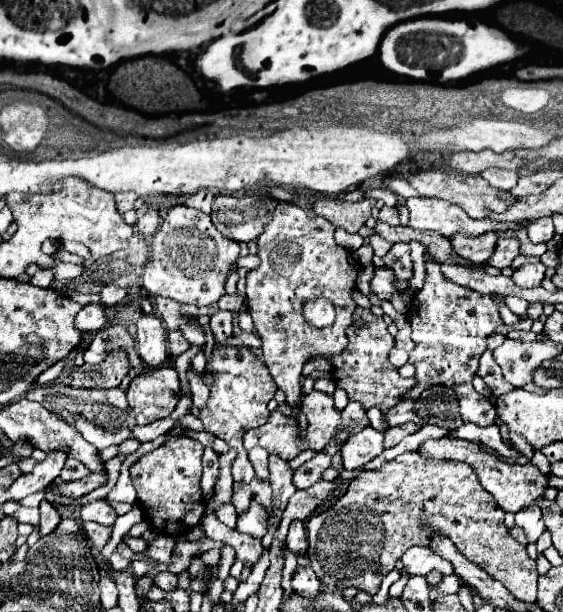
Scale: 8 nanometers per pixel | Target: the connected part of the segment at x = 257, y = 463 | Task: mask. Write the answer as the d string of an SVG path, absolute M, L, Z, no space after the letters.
M254 448L250 450L250 462L254 464L254 470L256 470L256 478L266 482L270 472L268 472L268 452L264 448Z

